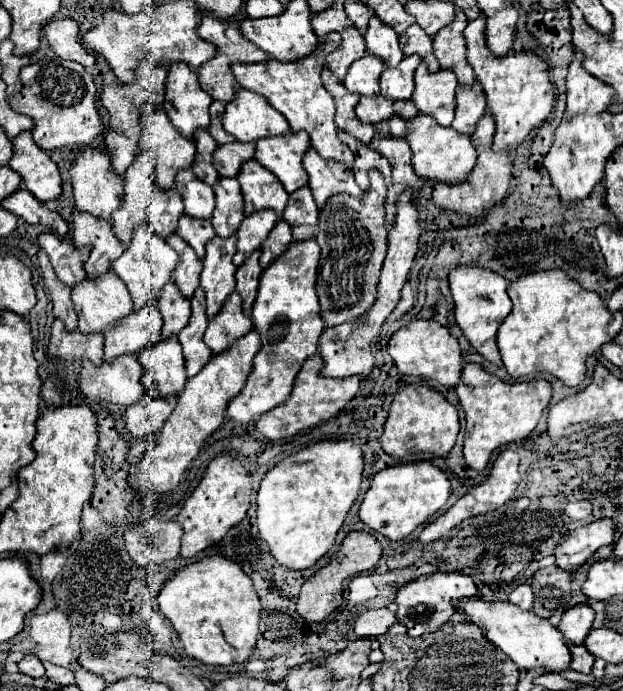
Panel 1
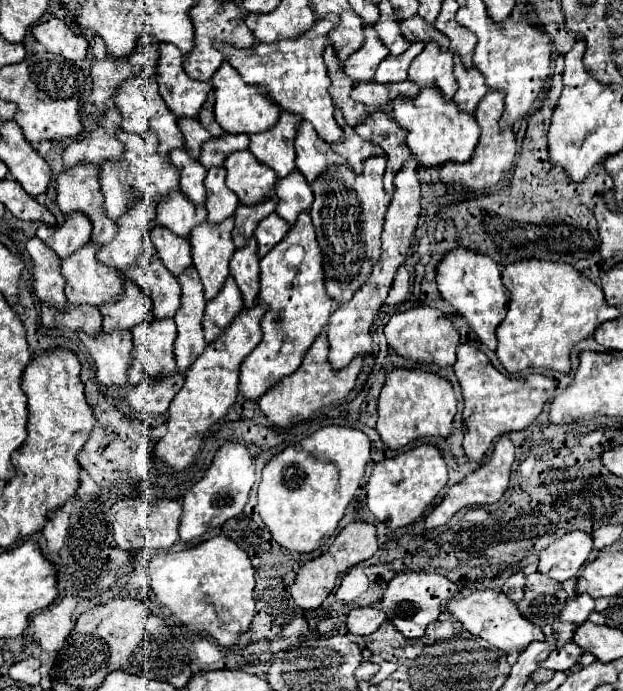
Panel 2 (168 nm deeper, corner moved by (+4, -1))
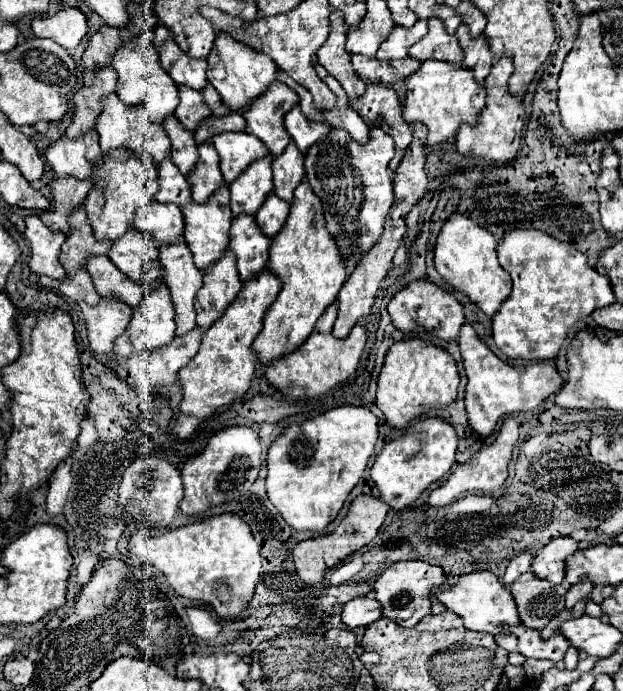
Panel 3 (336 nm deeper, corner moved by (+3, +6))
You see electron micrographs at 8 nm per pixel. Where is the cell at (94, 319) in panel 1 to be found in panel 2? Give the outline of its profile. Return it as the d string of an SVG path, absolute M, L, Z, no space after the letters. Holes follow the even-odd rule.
M81 247L77 255L67 257L61 263L61 273L67 279L65 295L75 307L113 303L123 295L123 281L115 271L107 271L103 263L97 261L97 247Z

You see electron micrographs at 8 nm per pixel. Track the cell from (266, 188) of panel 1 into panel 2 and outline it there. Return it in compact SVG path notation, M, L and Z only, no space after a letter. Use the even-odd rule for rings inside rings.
M251 151L231 153L227 163L227 187L241 199L243 205L255 205L275 195L277 175L267 165L259 163Z

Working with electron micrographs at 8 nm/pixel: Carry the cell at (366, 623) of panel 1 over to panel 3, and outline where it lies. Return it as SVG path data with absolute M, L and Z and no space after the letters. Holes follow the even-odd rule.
M358 596L352 598L350 602L344 604L342 610L342 622L348 628L356 628L356 626L370 626L374 620L378 620L382 616L380 612L380 604L374 598L368 596Z

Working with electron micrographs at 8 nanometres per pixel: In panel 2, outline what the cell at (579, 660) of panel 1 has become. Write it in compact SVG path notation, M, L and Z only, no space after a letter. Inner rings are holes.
M569 641L569 643L565 643L561 649L553 651L553 653L541 663L541 667L553 669L553 671L569 671L571 667L575 667L575 665L579 663L581 655L583 655L581 647L575 645L573 641Z

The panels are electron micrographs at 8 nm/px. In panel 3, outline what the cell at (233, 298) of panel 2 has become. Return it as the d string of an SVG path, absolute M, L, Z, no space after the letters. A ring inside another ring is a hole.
M226 250L222 258L204 270L204 284L194 300L196 324L210 328L214 320L224 314L240 288L242 280L236 270L236 256L232 250Z

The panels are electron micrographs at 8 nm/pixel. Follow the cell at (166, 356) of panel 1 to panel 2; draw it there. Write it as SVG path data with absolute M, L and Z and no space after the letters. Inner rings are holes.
M173 319L167 321L151 321L141 323L133 331L135 359L143 365L147 377L171 377L177 373L173 343L177 337L177 329Z

